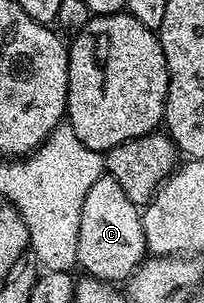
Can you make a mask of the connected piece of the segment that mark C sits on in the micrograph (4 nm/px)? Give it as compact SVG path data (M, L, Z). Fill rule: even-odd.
M103 174L88 189L88 197L84 197L84 209L80 209L80 233L78 234L78 261L77 266L83 267L85 274L105 283L118 285L122 279L129 280L130 276L142 266L147 258L146 238L142 228L142 211L139 204L128 201L128 193L116 185L111 175Z

